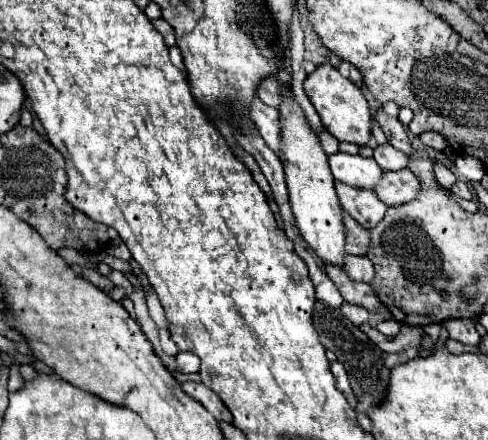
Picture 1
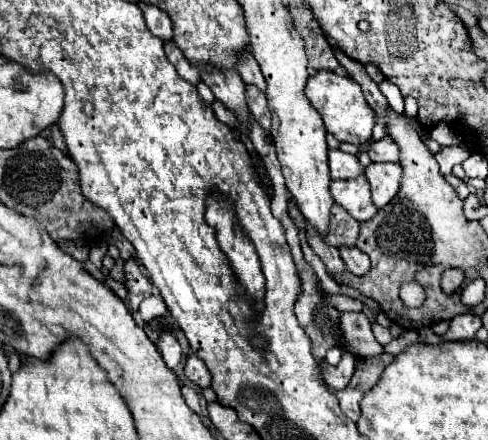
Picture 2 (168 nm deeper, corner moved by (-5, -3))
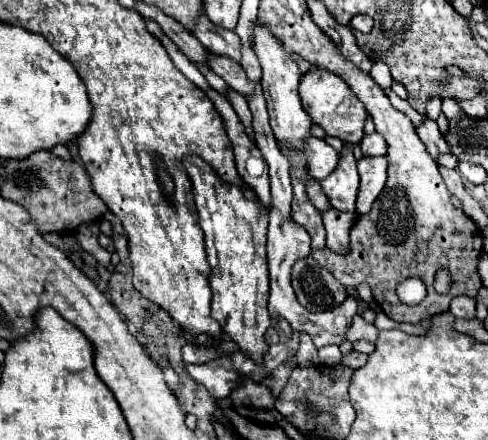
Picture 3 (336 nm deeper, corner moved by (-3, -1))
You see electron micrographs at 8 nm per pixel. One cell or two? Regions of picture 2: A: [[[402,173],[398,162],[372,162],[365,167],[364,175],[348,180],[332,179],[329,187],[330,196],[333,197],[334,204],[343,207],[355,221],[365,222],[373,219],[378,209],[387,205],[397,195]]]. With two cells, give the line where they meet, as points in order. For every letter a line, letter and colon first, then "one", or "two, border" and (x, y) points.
A: two, border (364, 175), (369, 185), (372, 204), (377, 209)

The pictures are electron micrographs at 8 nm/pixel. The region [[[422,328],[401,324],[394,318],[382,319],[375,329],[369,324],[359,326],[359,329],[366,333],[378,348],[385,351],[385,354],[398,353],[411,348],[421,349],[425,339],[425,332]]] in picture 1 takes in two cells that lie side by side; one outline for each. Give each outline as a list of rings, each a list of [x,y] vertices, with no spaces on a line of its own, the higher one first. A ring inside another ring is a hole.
[[[390,318],[390,320],[383,320],[380,321],[376,325],[377,331],[380,331],[380,333],[383,333],[384,336],[396,336],[398,335],[398,332],[400,332],[401,323],[398,321],[395,321],[394,318]]]
[[[369,324],[359,326],[359,329],[366,333],[377,347],[385,354],[398,353],[406,349],[416,348],[421,349],[421,345],[425,339],[425,332],[422,330],[423,327],[410,326],[401,324],[400,332],[396,336],[384,336],[383,333],[370,327]]]

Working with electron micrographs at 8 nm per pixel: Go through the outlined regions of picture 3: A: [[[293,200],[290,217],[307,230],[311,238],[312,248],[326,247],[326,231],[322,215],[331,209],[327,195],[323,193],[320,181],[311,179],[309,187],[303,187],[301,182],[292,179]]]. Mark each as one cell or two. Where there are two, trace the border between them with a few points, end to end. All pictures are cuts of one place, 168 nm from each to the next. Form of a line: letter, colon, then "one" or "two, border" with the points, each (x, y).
A: two, border (306, 187), (305, 191), (308, 199), (321, 215)

